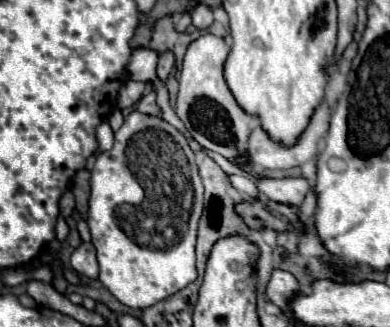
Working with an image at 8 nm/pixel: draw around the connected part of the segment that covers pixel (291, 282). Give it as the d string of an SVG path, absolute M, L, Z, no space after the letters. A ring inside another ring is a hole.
M274 269L272 277L266 285L266 297L282 309L282 303L286 303L286 295L290 295L290 291L300 291L296 277L288 271Z

